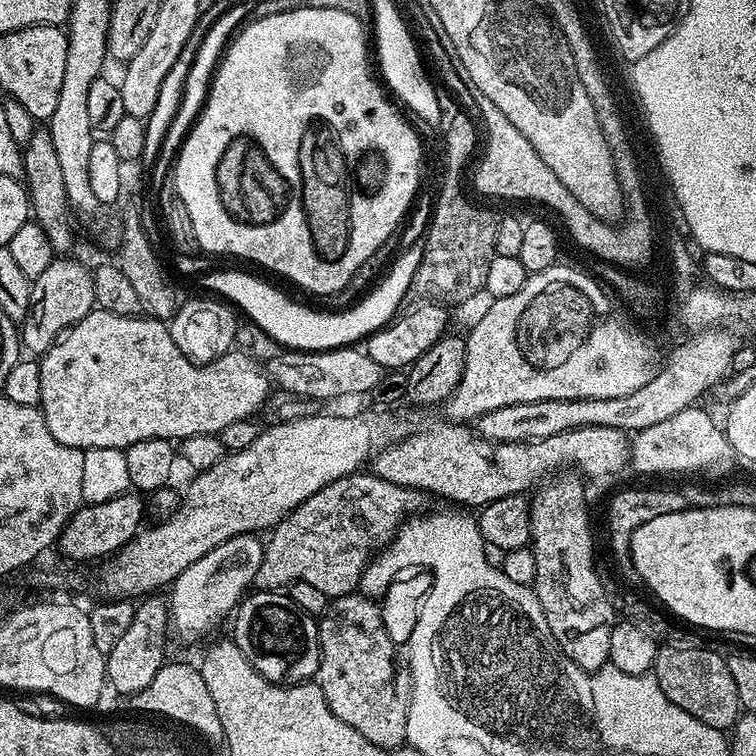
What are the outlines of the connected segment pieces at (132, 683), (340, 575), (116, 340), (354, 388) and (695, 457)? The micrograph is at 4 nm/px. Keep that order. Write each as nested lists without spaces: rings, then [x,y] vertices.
[[[149,594],[136,604],[136,613],[126,626],[122,638],[114,642],[114,650],[106,653],[106,680],[116,692],[121,692],[125,698],[131,698],[150,684],[154,674],[166,662],[164,647],[170,637],[170,617],[168,601],[163,595]]]
[[[368,470],[353,472],[346,478],[338,478],[338,482],[330,482],[330,486],[318,490],[318,494],[310,494],[302,506],[271,529],[272,541],[269,539],[264,545],[264,557],[256,575],[255,587],[260,590],[284,590],[294,582],[310,582],[310,586],[322,590],[322,594],[330,598],[353,595],[366,575],[364,567],[369,567],[374,554],[395,541],[401,524],[409,519],[410,514],[423,509],[420,507],[424,500],[425,493],[416,488],[396,486],[394,482],[386,482],[386,478]]]
[[[97,307],[88,312],[86,318],[82,318],[78,323],[73,324],[67,332],[57,339],[56,343],[48,347],[48,351],[39,357],[40,373],[42,374],[42,398],[39,402],[39,409],[44,413],[46,426],[50,426],[50,434],[62,442],[62,446],[71,448],[119,448],[121,450],[129,448],[134,442],[142,442],[146,438],[162,438],[173,442],[181,442],[192,435],[212,435],[215,436],[226,426],[234,426],[234,422],[251,420],[257,414],[256,411],[268,400],[268,384],[270,388],[270,376],[264,372],[247,356],[244,352],[229,350],[222,356],[217,356],[215,360],[201,366],[190,361],[178,350],[171,338],[171,330],[165,321],[149,318],[147,315],[139,314],[134,316],[123,316],[121,313],[108,312],[106,309]]]
[[[342,347],[324,352],[284,350],[272,360],[270,376],[284,392],[292,396],[305,396],[308,400],[330,400],[354,394],[367,395],[381,381],[384,370],[357,347]]]
[[[693,406],[674,414],[674,418],[665,418],[655,426],[646,426],[646,430],[635,433],[630,440],[630,464],[640,472],[692,472],[695,468],[708,468],[712,476],[724,476],[735,464],[738,464],[736,451],[728,441],[727,431],[716,425],[716,420],[700,406]]]

